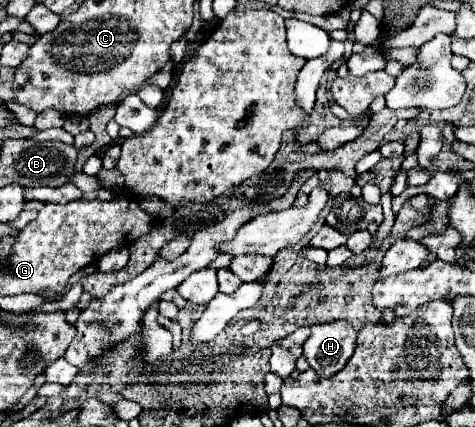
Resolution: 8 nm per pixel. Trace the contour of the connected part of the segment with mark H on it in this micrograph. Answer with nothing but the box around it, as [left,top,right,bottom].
[303,321,357,377]

